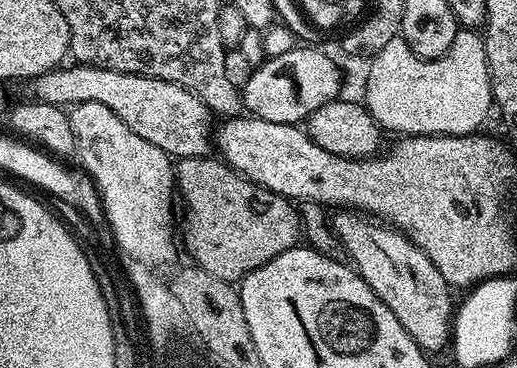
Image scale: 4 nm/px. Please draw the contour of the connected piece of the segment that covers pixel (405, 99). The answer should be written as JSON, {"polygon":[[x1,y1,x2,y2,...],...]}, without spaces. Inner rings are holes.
{"polygon":[[398,35,393,42,381,46,377,55,370,57,368,64,371,65,367,68,367,89,362,99,384,133,399,132,400,137,443,136,443,128,463,128,463,96,459,96,459,40,453,38,453,46,449,46,440,60,422,60,409,50,402,35]]}

